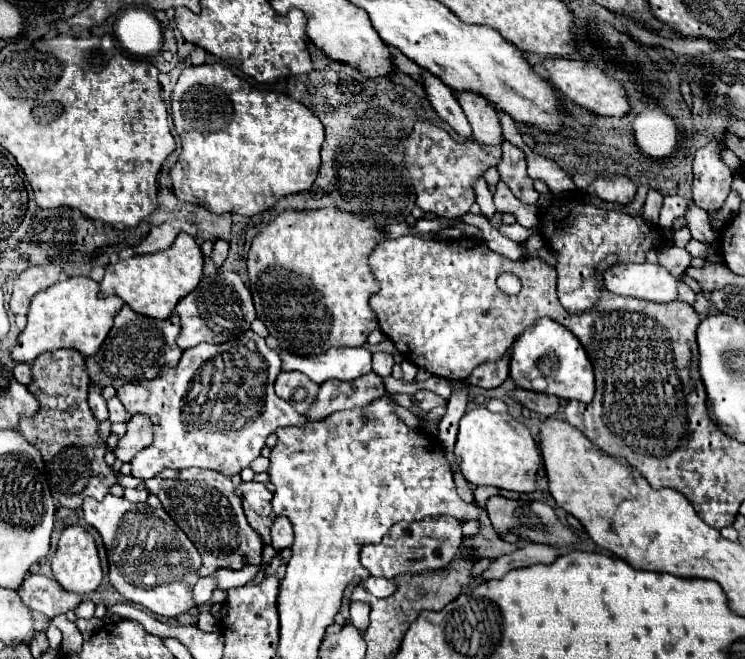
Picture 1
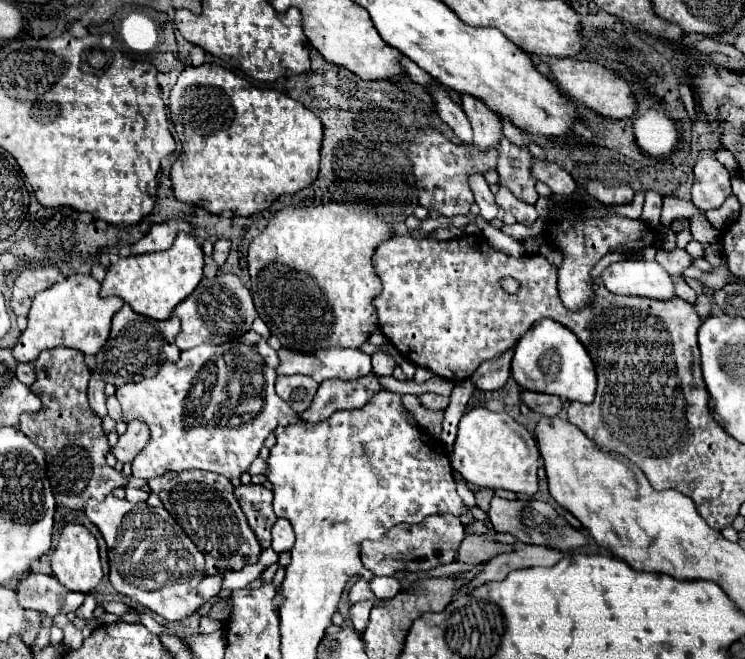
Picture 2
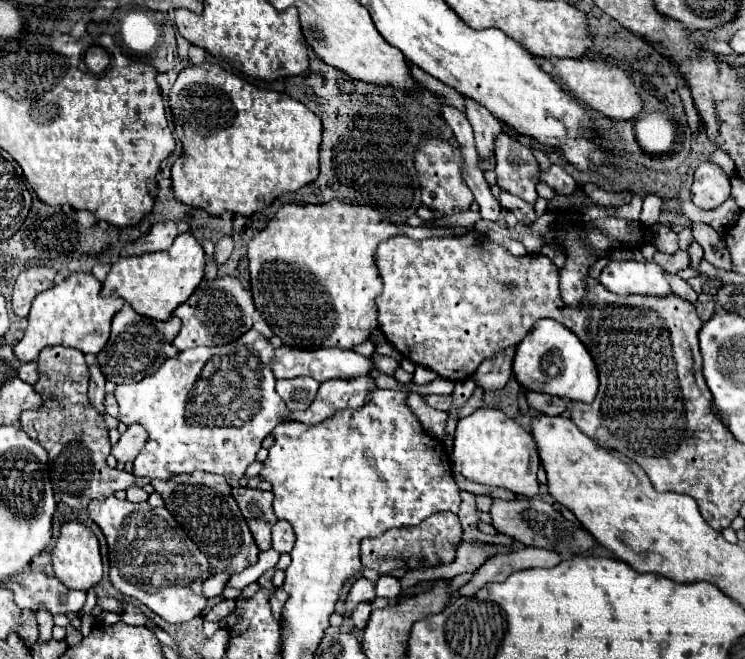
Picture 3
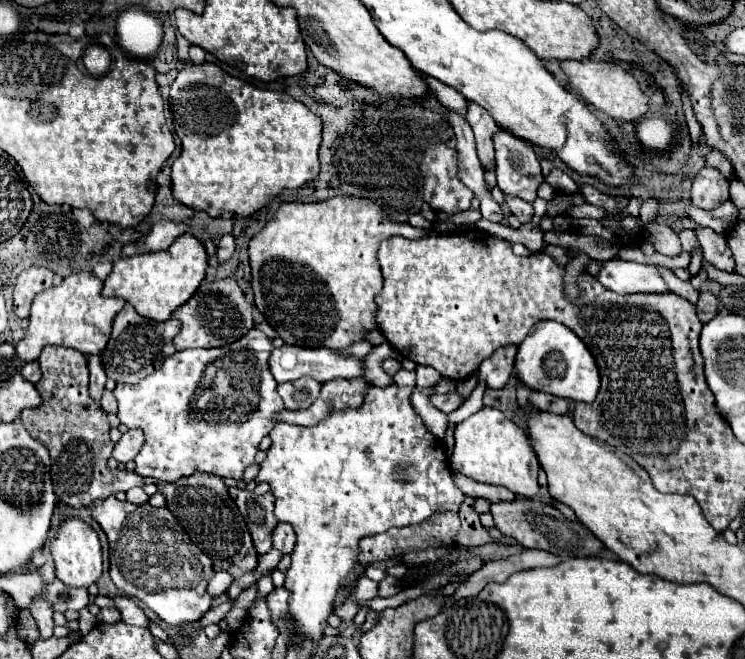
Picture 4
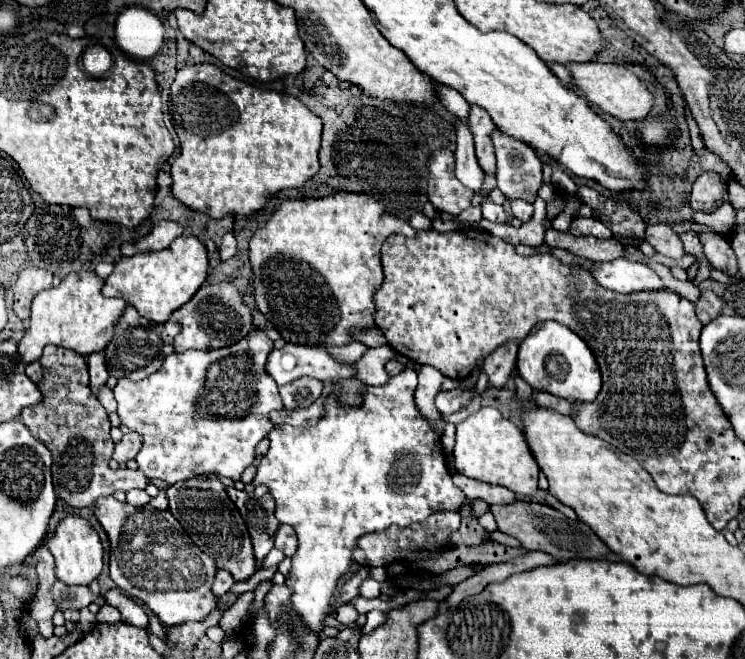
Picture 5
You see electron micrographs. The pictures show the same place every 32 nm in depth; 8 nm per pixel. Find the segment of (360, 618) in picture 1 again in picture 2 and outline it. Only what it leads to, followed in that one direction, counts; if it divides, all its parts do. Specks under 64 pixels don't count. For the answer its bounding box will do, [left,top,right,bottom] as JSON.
[350,602,372,632]

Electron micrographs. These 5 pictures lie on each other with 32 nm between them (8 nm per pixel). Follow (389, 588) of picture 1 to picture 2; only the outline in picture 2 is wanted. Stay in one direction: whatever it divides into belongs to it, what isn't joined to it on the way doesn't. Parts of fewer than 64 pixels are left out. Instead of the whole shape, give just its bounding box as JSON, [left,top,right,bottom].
[370,577,400,598]

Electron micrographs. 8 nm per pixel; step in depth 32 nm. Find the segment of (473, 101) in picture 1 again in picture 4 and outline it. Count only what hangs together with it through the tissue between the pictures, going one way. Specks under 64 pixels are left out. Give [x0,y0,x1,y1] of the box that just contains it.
[466,102,500,171]

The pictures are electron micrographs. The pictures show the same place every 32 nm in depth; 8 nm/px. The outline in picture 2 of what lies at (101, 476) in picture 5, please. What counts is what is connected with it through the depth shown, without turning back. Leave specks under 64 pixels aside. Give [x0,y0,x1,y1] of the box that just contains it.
[20,348,126,510]

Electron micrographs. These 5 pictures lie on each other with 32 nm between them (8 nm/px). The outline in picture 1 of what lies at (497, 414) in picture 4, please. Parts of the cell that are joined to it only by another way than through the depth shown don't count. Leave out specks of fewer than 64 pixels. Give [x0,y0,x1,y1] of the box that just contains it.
[454,406,540,494]

